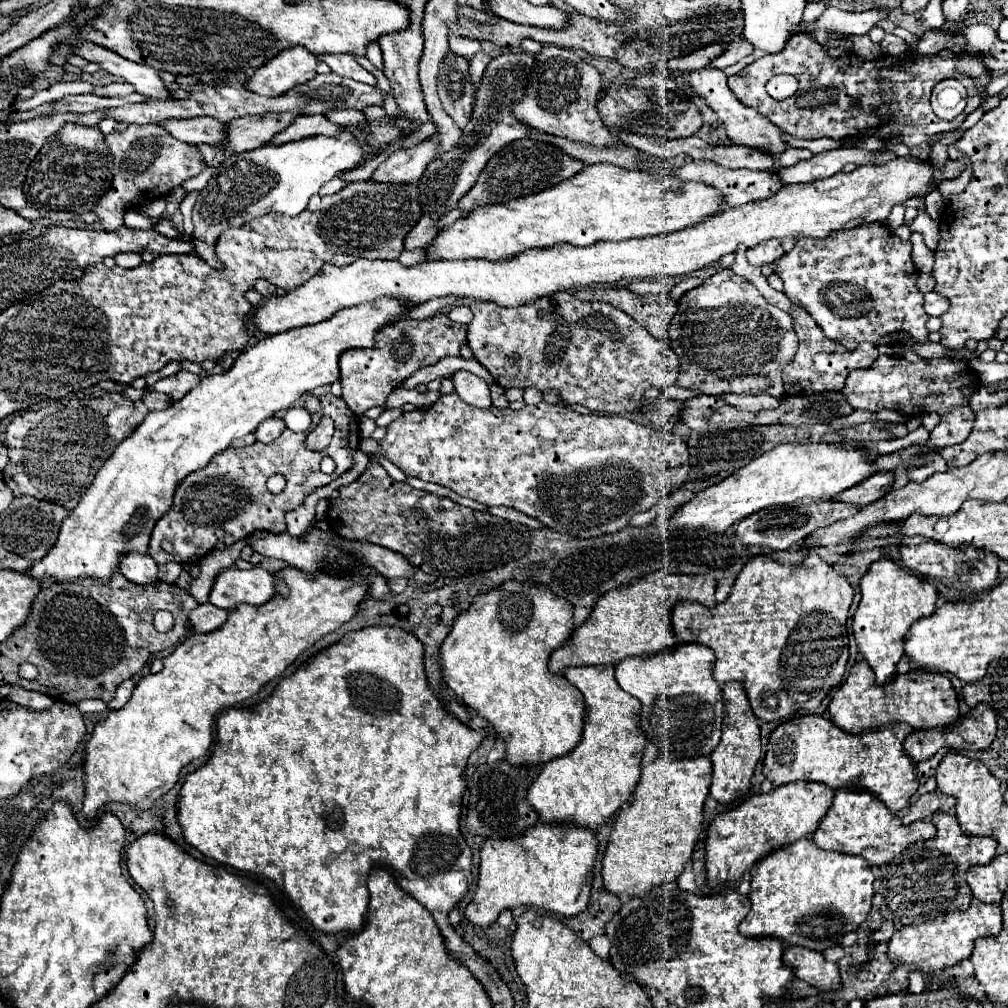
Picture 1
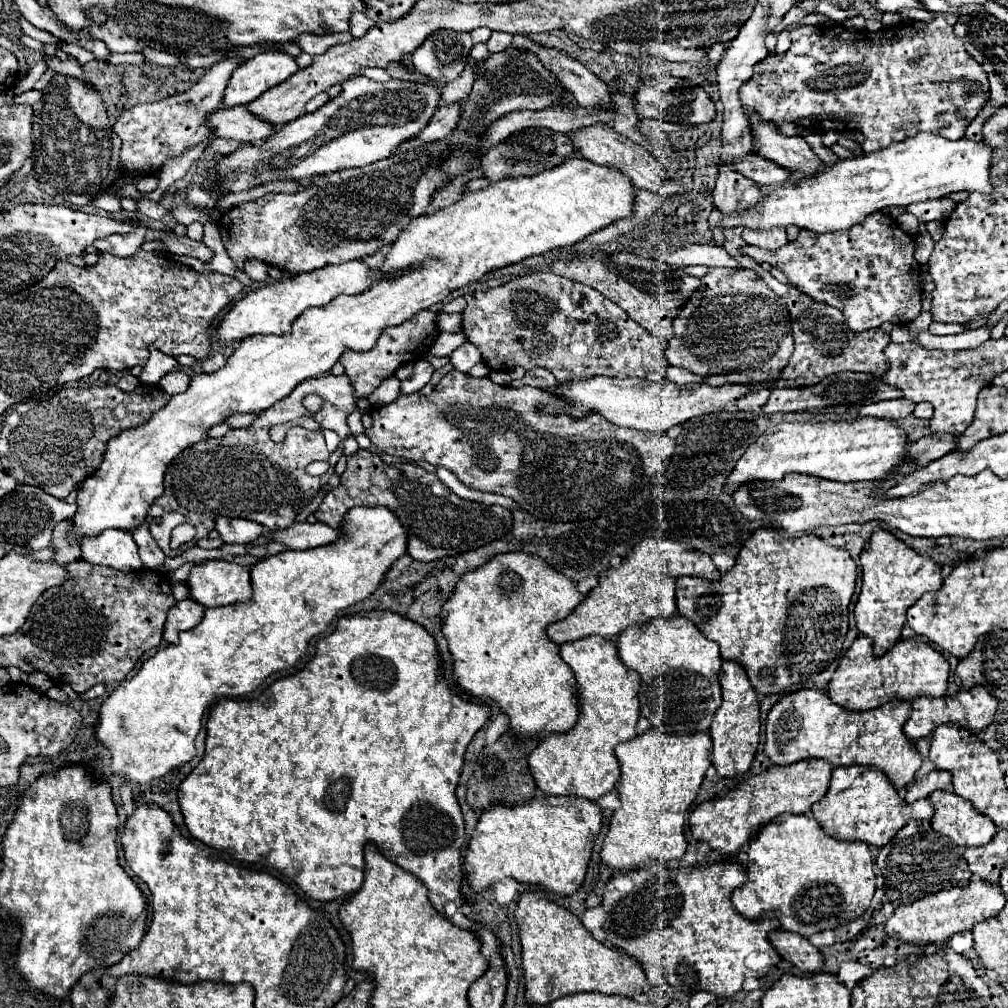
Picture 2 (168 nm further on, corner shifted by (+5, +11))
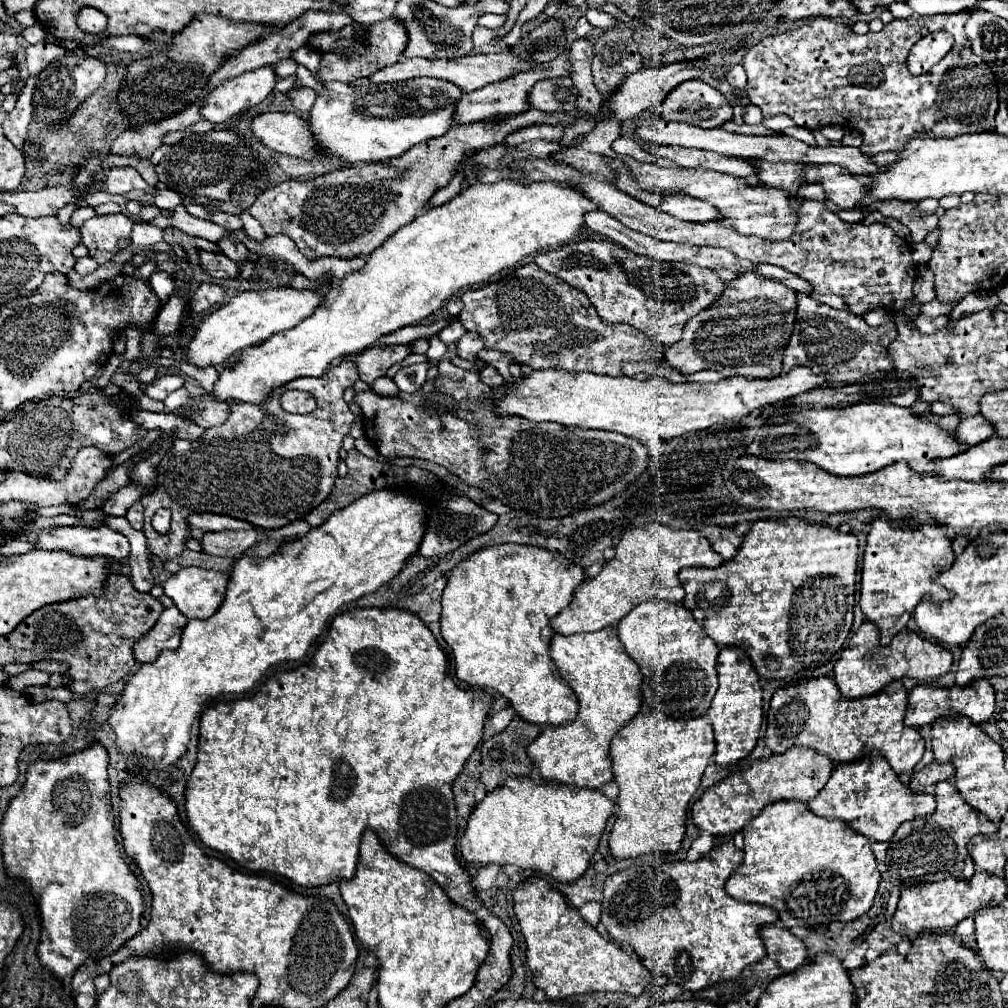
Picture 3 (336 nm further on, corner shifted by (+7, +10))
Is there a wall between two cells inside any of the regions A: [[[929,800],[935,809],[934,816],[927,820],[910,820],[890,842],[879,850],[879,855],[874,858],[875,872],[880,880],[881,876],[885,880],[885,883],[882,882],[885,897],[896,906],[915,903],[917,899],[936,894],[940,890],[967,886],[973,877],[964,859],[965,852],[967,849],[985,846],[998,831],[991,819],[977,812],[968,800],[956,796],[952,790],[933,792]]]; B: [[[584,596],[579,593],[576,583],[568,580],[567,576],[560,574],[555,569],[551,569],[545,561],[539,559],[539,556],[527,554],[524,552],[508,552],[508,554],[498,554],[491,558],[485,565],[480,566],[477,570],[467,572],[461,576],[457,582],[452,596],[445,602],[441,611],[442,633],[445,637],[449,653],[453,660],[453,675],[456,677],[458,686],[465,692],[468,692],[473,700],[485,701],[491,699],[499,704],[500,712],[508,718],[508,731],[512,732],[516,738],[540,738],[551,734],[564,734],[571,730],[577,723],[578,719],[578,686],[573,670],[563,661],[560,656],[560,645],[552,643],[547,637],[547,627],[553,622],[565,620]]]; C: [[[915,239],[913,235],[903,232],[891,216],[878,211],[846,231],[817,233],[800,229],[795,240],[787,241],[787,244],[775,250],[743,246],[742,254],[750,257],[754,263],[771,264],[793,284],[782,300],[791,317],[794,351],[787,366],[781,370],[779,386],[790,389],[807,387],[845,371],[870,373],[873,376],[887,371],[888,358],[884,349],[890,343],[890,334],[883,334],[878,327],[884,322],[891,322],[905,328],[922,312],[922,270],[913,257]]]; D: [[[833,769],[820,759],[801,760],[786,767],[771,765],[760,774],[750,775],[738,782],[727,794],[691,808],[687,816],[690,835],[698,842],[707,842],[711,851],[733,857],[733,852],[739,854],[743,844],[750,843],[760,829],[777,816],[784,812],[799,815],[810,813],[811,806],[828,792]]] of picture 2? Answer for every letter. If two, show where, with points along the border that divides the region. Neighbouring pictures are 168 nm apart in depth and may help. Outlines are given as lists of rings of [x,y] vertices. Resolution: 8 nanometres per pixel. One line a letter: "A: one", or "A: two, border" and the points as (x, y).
A: one
B: one
C: two, border (792, 285), (813, 299), (836, 307), (849, 330), (855, 332), (877, 328)
D: one

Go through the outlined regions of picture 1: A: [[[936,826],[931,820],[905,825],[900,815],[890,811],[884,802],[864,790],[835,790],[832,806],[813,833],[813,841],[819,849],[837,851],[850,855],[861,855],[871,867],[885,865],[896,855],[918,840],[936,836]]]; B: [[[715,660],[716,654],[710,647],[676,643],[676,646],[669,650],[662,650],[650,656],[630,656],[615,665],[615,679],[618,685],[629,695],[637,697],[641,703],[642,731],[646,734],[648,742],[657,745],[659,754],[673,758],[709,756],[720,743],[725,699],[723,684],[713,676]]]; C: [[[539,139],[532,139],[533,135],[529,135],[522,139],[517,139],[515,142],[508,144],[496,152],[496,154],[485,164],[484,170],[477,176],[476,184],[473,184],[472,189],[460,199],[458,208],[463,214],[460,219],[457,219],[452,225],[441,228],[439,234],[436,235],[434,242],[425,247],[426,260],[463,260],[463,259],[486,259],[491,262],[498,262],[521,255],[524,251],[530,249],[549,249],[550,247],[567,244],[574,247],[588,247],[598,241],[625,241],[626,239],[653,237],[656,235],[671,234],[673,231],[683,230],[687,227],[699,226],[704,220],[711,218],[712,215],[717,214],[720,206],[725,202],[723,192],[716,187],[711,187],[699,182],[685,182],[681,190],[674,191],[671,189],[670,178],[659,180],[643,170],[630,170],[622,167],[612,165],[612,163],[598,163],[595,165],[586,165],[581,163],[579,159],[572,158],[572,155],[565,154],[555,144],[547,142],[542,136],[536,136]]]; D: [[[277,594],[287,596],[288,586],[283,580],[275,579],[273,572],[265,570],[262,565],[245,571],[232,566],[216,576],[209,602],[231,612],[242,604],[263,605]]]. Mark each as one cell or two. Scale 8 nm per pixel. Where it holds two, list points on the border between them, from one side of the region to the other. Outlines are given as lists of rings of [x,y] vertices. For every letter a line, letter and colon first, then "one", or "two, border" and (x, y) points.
A: one
B: one
C: two, border (584, 167), (576, 174), (548, 188), (507, 201), (477, 205), (463, 216)
D: one

